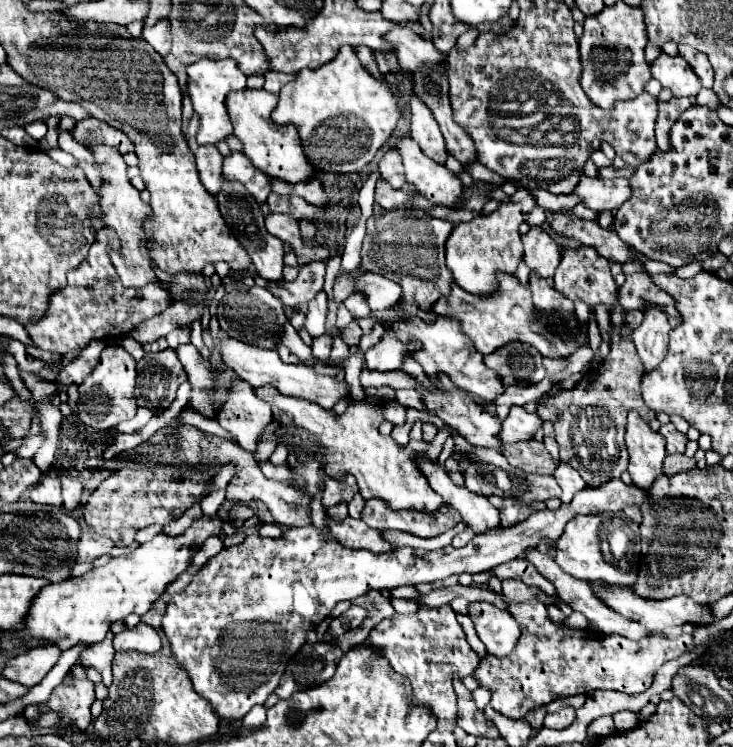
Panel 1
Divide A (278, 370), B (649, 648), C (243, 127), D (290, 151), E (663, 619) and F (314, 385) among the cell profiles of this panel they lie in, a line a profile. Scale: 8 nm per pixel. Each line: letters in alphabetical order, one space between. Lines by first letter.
A F
B
C D
E

